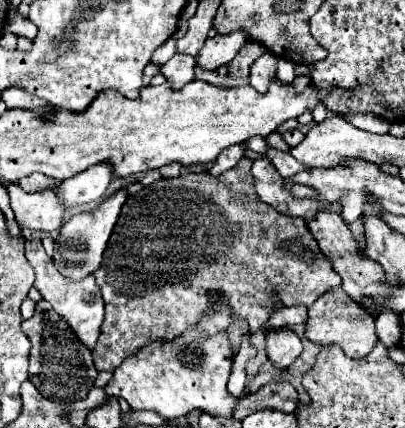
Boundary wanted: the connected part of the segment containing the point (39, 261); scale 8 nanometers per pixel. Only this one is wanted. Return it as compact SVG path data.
M28 240L26 242L26 258L32 264L36 272L36 282L34 288L42 294L44 300L52 304L52 308L70 324L70 328L76 332L82 344L86 344L90 350L94 348L98 336L100 336L100 326L104 322L104 300L100 294L100 288L94 282L94 276L90 274L88 278L82 278L80 282L70 282L70 278L64 278L50 256L46 256L42 242L40 240Z

